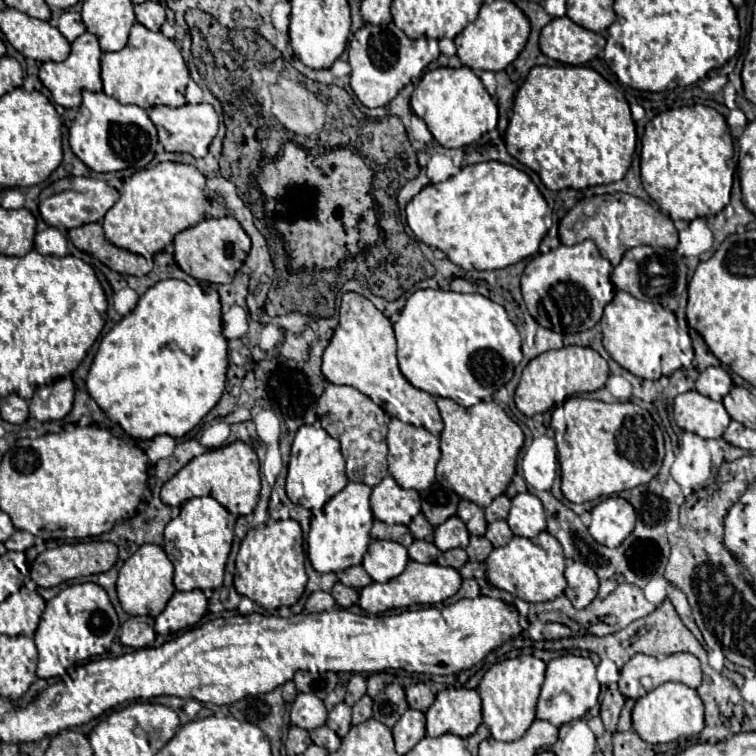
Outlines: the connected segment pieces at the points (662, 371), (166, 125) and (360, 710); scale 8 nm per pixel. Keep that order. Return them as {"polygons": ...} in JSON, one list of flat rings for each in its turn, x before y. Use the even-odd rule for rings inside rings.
{"polygons":[[[616,290,612,302,604,308,600,320,606,352,628,372,648,380,668,377,676,369,688,368,694,359,694,349,689,335,690,329,693,328,689,326,688,330,680,329,675,315,680,307,686,309,687,302,686,291,675,296,675,302,662,306,638,300,624,290]],[[184,104,180,108,170,106,154,106,148,110,150,120,158,130,158,140,166,152,188,152,194,158,204,158,208,154,208,146,218,134,218,114,210,104]],[[364,696,360,698,360,702,356,702,352,706,352,724,362,724,364,720,370,720,372,718,372,698,370,696]]]}

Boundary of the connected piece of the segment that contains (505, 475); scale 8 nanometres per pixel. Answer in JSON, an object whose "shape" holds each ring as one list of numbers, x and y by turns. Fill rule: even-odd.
{"shape":[[438,398,436,404,444,420,444,430,440,434,442,458,436,466,436,480,454,490,460,498,486,508,508,488,516,472,518,452,524,444,524,432,494,400,482,400,472,408,464,408,450,398]]}

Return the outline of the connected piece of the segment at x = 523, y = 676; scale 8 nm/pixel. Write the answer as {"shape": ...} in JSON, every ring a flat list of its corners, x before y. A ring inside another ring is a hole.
{"shape":[[518,656,512,660,504,660,494,664,482,678,478,692,482,698,482,714,484,724,492,732,496,740,518,740,534,722,536,714,536,700,540,694,540,686,544,682,546,664,534,656]]}

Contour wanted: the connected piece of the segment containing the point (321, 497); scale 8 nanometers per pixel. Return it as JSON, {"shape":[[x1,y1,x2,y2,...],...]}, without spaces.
{"shape":[[302,426,296,432,290,464,288,464,288,478,286,478,286,494,288,498,304,506,308,510,320,510,334,494,338,494,346,484,348,476,344,470,344,456,340,452,340,442,334,440,326,430,314,426]]}

